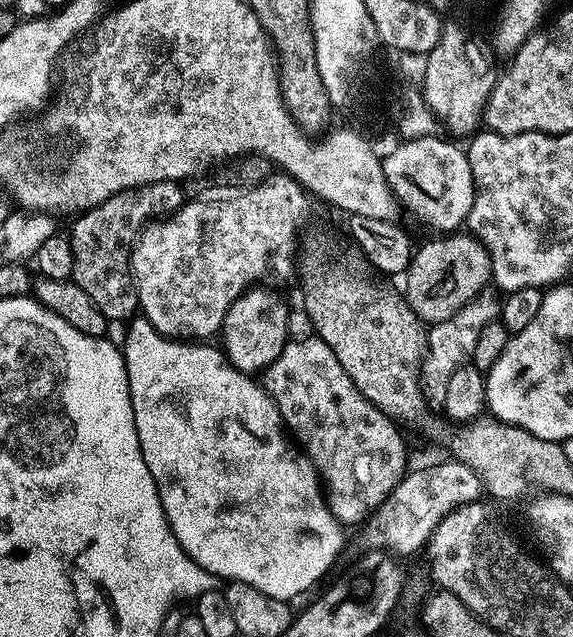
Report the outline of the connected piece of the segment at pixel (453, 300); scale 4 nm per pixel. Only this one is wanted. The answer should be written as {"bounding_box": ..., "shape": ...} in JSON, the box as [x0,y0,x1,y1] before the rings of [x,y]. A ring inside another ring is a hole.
{"bounding_box":[403,232,493,323],"shape":[[[453,232],[448,236],[433,236],[437,238],[423,243],[421,247],[418,245],[409,260],[409,266],[405,269],[403,295],[422,323],[442,322],[455,316],[455,312],[459,312],[459,308],[463,308],[472,298],[477,297],[482,290],[490,285],[493,265],[489,259],[487,248],[468,232],[457,233],[461,232]]]}

